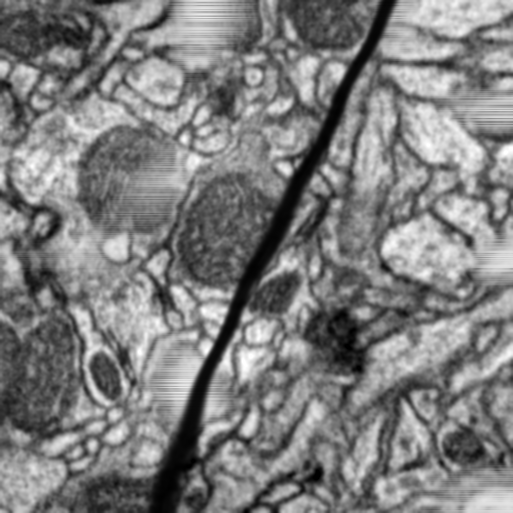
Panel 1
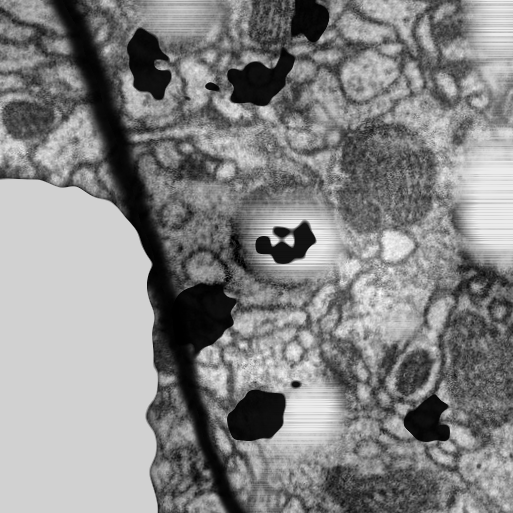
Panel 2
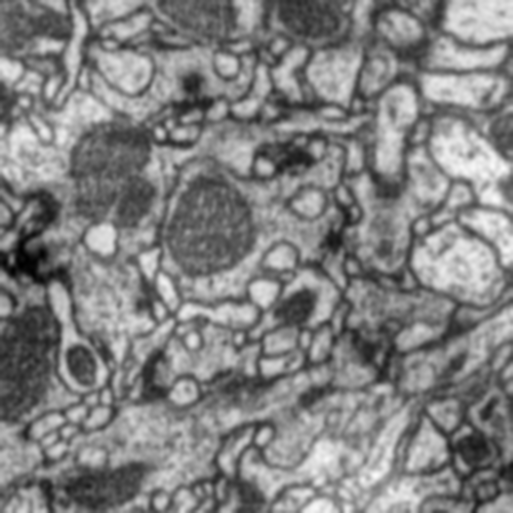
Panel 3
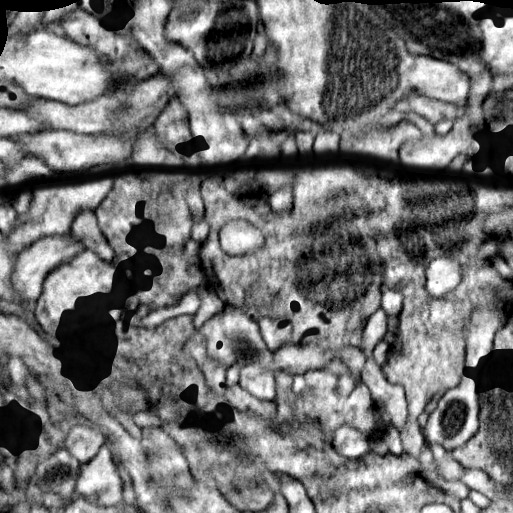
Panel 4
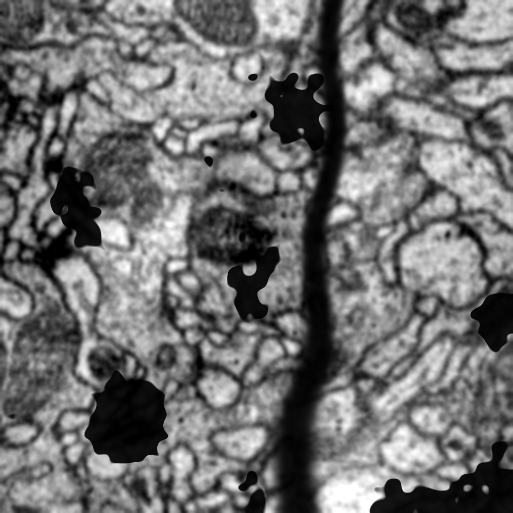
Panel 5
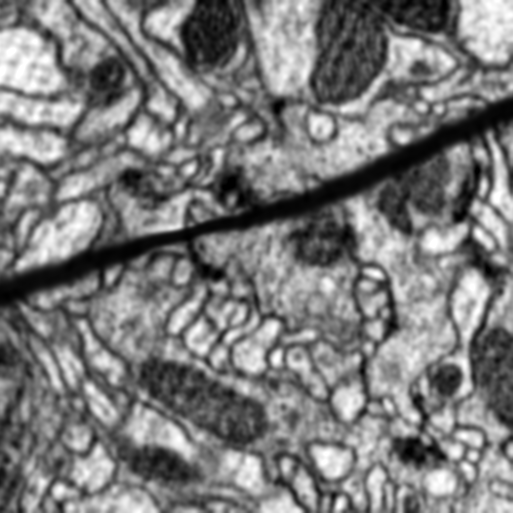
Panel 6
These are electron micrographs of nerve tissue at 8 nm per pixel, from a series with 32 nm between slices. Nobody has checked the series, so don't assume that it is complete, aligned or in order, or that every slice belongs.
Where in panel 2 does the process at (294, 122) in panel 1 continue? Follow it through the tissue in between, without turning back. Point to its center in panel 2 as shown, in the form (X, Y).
(404, 165)

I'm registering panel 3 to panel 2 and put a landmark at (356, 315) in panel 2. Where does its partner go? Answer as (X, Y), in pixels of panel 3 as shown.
(137, 308)

